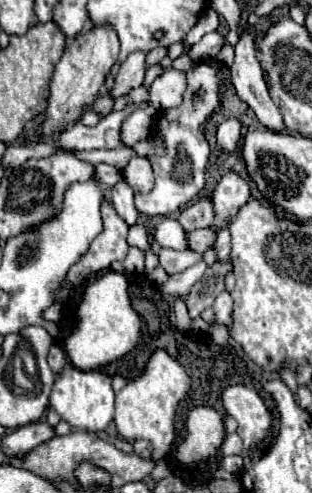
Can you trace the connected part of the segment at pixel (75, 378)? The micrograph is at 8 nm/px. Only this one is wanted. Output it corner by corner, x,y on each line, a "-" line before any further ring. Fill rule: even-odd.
67,363
63,371
55,377
53,393
51,393
51,407
75,429
87,431
103,431
113,419
113,399
115,393
111,389
111,377
99,369
81,371
75,365

